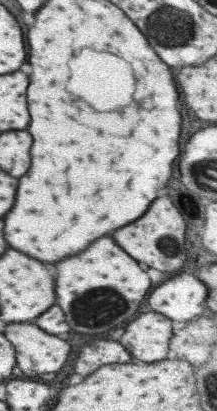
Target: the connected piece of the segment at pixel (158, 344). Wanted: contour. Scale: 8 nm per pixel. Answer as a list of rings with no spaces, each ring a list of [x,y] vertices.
[[[148,311],[126,325],[118,343],[138,361],[160,361],[168,353],[168,339],[172,337],[170,327],[176,327],[171,319]]]

